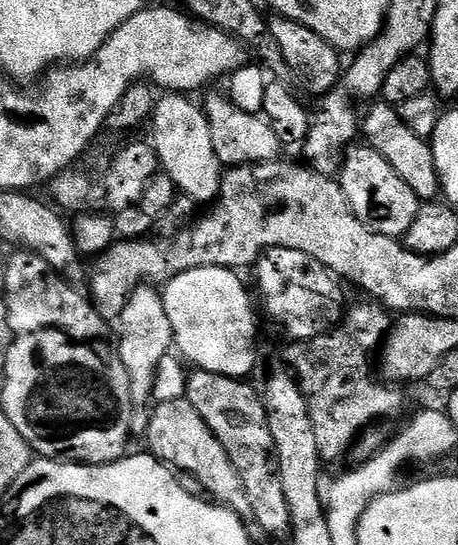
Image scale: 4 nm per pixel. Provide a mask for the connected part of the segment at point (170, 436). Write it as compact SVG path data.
M181 399L155 404L153 408L154 414L149 414L144 434L144 440L150 444L149 452L179 474L191 473L211 493L207 494L217 504L226 506L243 519L249 518L250 508L248 495L244 495L244 483L240 483L240 475L236 475L236 467L232 467L232 459L228 459L228 451L220 447L220 439L216 439L208 423L196 415L196 407Z

